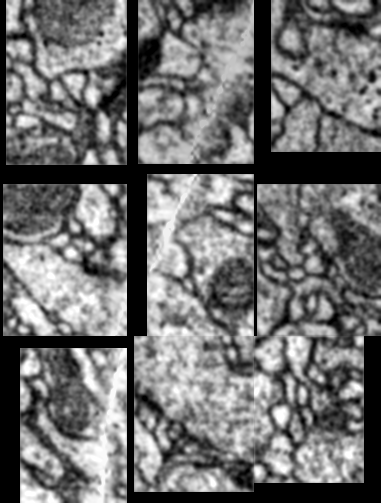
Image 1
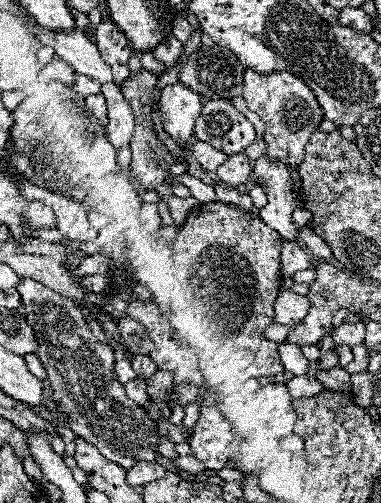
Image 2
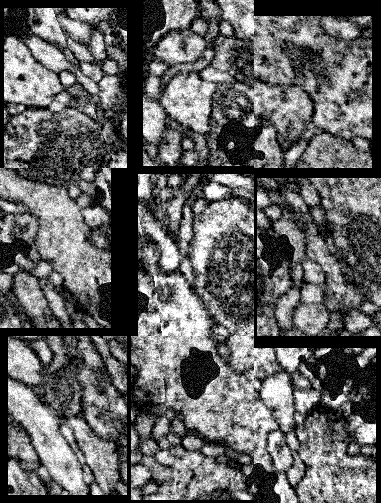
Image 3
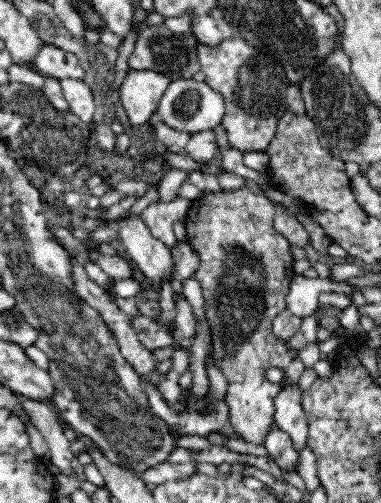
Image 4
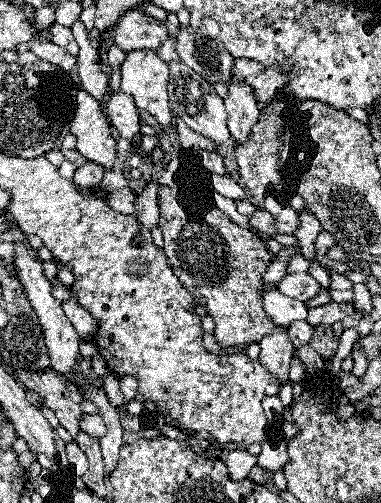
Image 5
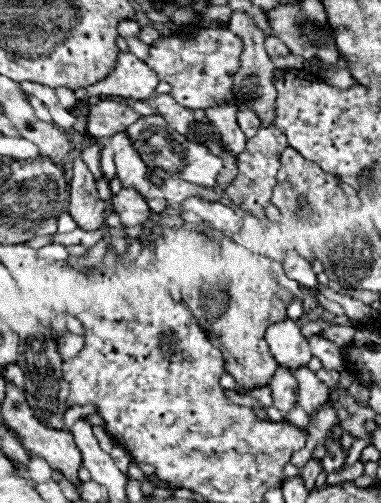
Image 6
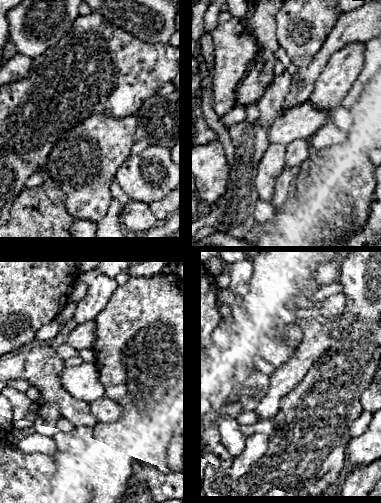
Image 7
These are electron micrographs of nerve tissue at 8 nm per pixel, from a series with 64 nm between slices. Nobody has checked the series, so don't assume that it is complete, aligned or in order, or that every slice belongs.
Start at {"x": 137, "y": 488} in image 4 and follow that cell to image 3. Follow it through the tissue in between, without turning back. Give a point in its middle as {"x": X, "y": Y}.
{"x": 102, "y": 455}

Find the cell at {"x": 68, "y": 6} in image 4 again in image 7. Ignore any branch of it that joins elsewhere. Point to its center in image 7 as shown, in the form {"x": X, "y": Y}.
{"x": 271, "y": 105}

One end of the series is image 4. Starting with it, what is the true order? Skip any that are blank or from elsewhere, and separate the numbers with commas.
4, 7, 2, 3, 5, 1, 6

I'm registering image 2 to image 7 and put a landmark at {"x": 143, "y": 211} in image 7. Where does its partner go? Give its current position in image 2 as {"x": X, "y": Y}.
{"x": 229, "y": 161}

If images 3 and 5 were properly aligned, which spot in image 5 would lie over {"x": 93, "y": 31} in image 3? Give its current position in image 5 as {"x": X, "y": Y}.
{"x": 70, "y": 5}

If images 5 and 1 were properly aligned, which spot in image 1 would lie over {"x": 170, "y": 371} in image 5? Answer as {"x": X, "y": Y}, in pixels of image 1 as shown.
{"x": 202, "y": 397}

